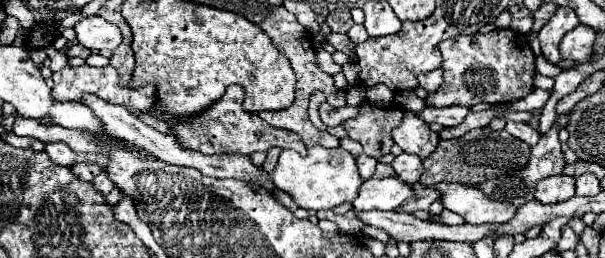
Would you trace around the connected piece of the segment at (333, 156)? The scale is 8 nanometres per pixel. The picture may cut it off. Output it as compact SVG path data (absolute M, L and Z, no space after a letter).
M309 147L307 157L301 157L297 151L281 151L277 167L273 173L269 173L271 181L275 183L277 189L289 193L295 203L301 209L333 209L339 203L353 201L357 199L357 193L363 185L363 179L357 171L357 163L351 157L349 151L337 147L337 149L327 149L327 147Z

